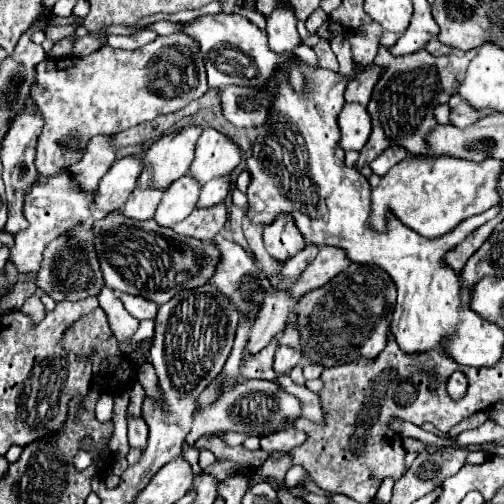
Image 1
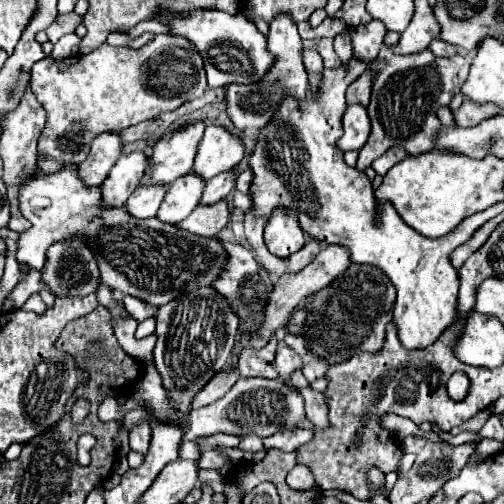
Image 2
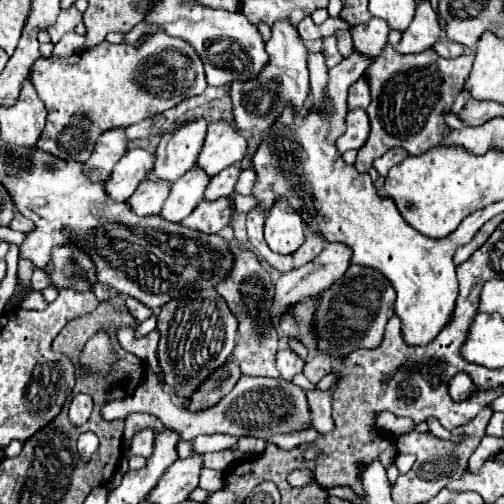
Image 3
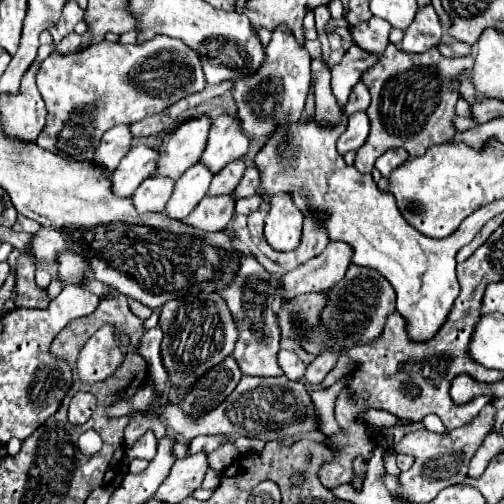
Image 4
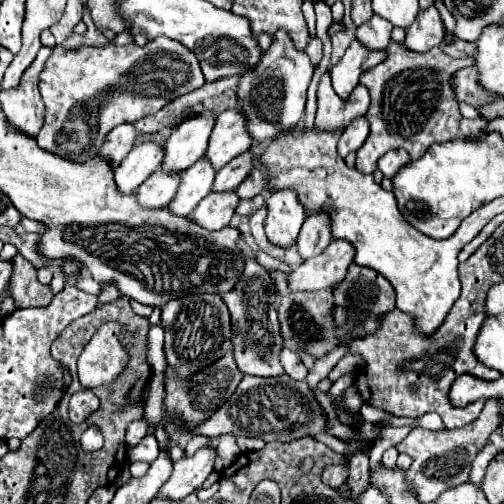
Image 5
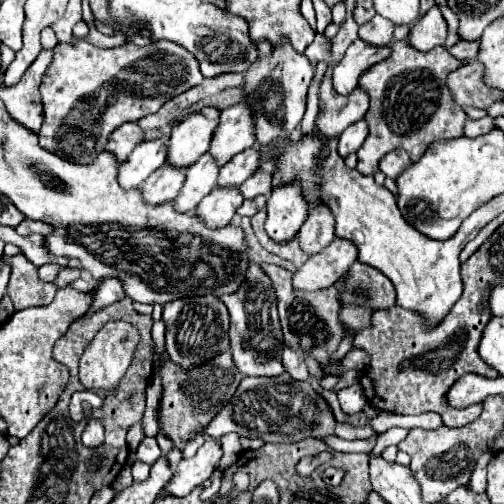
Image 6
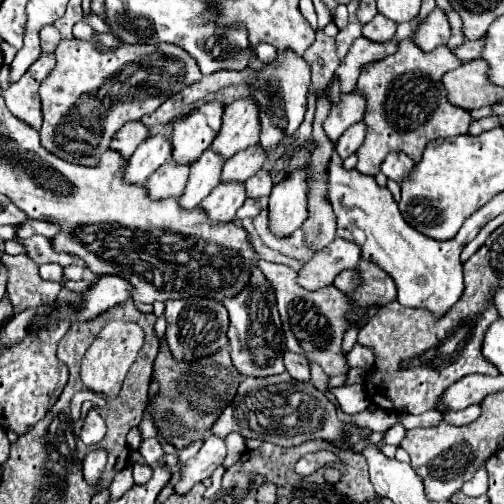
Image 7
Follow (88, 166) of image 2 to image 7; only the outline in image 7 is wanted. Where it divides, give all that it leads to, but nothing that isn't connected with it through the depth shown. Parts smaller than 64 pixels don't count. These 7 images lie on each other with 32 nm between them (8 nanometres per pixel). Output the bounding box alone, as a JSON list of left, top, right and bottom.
[110,122,148,158]

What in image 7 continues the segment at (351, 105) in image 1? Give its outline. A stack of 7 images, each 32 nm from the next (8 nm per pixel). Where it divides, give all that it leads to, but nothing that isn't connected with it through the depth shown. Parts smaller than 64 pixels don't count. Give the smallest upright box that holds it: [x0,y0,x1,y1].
[336,122,366,158]

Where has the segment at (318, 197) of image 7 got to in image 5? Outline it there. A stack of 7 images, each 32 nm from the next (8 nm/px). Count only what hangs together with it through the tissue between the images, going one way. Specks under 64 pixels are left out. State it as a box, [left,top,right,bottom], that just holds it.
[296,212,332,260]

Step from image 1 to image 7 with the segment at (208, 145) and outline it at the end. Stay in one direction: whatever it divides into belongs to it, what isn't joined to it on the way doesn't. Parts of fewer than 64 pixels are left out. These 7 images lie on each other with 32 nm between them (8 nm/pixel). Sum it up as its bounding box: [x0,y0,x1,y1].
[210,96,260,162]

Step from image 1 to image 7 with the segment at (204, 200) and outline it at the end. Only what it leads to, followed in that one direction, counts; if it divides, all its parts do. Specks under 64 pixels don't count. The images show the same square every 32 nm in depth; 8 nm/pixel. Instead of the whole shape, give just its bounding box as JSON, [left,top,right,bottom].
[220,146,266,182]

